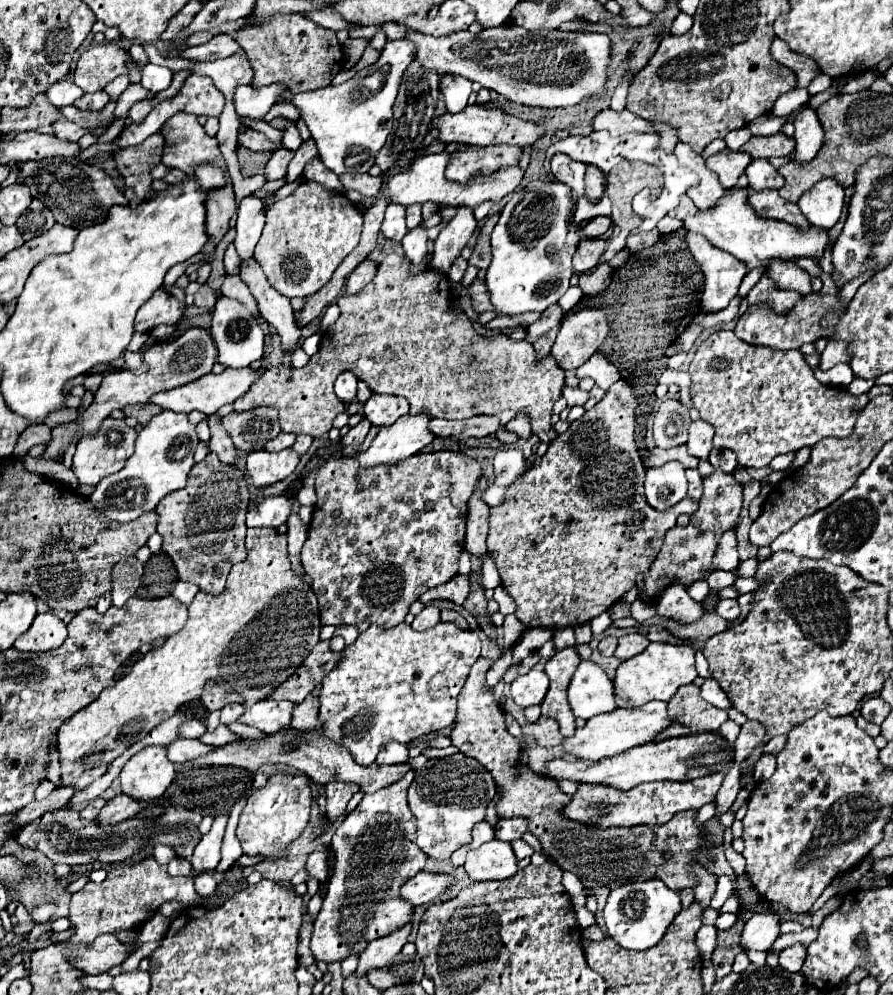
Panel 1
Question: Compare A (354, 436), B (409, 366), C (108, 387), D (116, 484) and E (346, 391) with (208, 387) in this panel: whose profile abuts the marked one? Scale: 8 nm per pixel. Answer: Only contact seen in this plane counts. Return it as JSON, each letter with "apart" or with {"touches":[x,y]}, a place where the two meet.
{"A":"apart","B":{"touches":[247,390]},"C":{"touches":[178,385]},"D":{"touches":[175,411]},"E":"apart"}

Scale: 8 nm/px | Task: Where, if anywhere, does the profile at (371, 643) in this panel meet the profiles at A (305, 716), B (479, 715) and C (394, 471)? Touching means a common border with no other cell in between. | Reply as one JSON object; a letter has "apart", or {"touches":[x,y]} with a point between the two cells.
{"A":{"touches":[318,713]},"B":{"touches":[463,686]},"C":{"touches":[387,627]}}

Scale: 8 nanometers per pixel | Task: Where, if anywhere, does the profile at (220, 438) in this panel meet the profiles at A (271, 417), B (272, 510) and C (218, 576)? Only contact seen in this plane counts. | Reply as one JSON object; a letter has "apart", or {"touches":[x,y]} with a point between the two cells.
{"A":{"touches":[229,436]},"B":"apart","C":{"touches":[220,458]}}

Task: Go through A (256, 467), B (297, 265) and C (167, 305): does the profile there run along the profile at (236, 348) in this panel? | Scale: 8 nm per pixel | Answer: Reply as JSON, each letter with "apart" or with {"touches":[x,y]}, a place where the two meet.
{"A":"apart","B":"apart","C":"apart"}

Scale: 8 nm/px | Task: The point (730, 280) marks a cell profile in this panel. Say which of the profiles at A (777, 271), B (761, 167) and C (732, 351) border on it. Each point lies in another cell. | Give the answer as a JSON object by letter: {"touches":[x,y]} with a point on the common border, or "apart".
{"A":"apart","B":"apart","C":"apart"}

